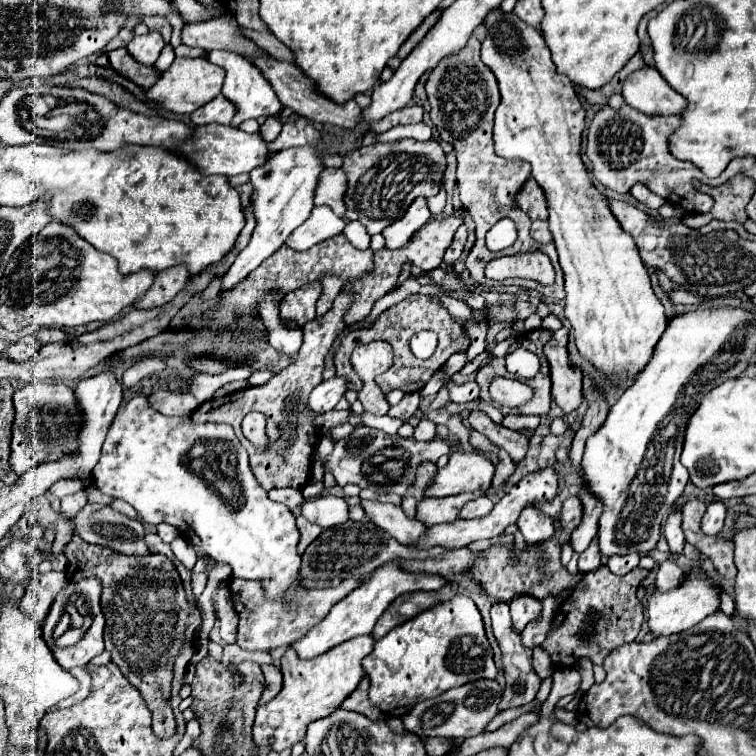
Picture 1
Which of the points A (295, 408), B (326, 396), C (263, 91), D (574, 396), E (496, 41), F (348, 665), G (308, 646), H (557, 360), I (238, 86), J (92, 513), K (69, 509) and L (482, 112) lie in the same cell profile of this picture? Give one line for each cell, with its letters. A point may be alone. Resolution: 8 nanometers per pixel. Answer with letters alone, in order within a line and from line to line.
A
B
C I
D H
E
F
G
J
K
L

